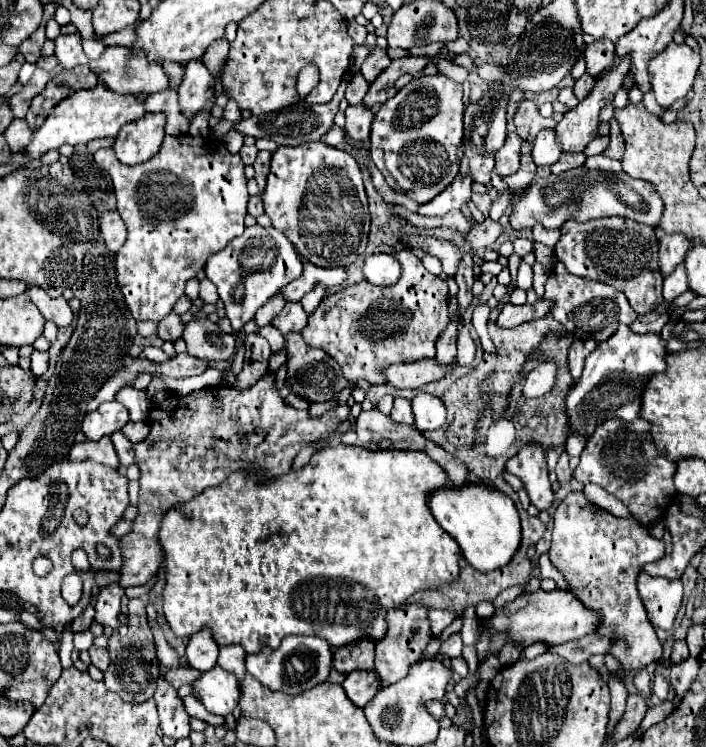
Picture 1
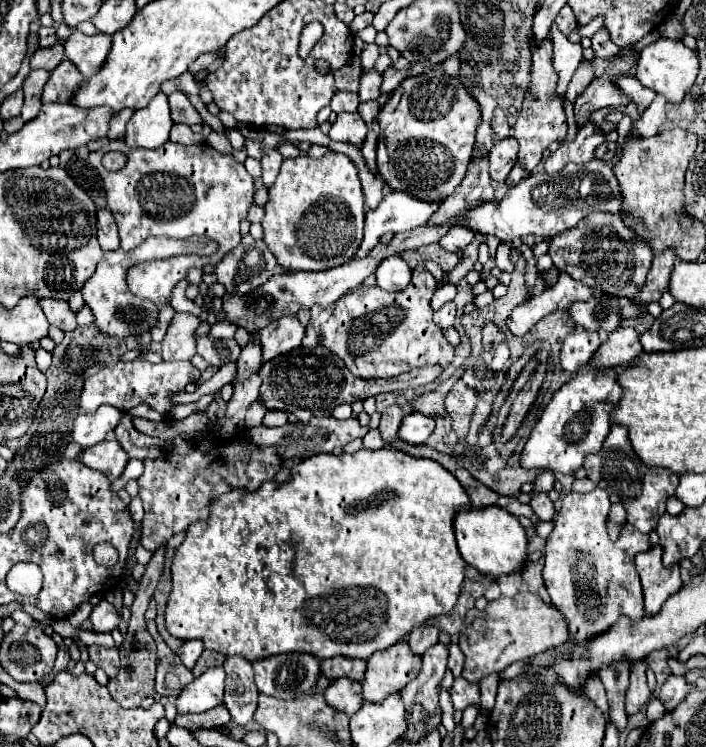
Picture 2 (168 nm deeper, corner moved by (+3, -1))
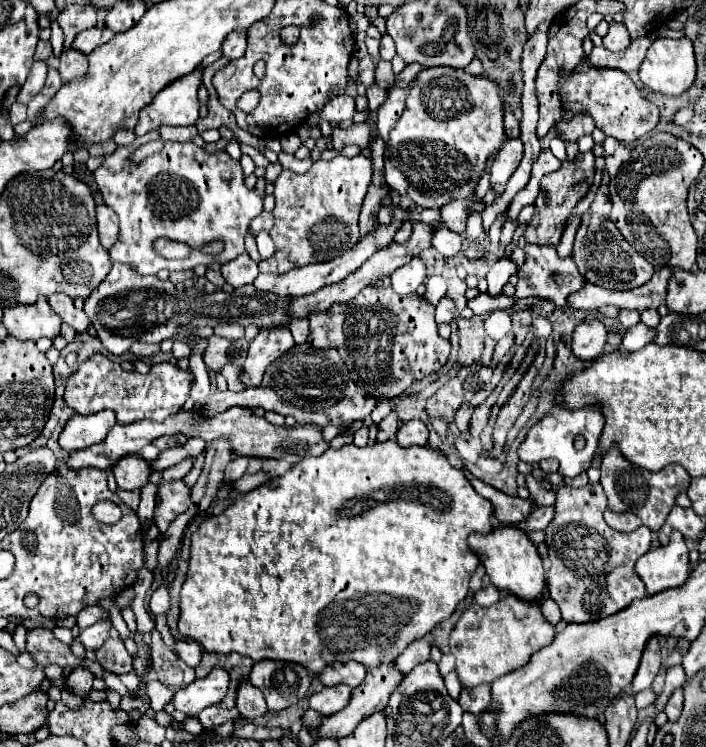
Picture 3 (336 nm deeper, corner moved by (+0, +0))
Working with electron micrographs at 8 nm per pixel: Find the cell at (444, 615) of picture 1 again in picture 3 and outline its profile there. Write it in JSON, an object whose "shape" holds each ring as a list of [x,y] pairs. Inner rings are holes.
{"shape":[[[426,639],[420,641],[412,641],[412,645],[408,645],[404,649],[404,653],[396,659],[396,669],[400,673],[408,673],[412,671],[418,663],[428,661],[428,653],[430,653],[430,643]]]}

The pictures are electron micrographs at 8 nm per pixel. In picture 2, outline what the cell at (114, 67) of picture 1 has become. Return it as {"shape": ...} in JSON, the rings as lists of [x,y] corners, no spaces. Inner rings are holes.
{"shape":[[[75,30],[65,44],[65,56],[79,68],[85,78],[91,78],[105,64],[111,52],[111,42],[113,40],[109,34],[85,36]]]}

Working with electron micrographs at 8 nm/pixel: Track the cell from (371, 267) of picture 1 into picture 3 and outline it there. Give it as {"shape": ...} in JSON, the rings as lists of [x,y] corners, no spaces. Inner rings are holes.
{"shape":[[[416,257],[408,265],[392,273],[392,289],[400,295],[416,293],[416,289],[424,283],[424,279],[426,279],[426,265],[422,263],[422,259]]]}

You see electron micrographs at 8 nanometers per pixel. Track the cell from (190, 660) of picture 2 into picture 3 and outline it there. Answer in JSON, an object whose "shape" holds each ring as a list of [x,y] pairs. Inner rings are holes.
{"shape":[[[176,641],[174,645],[174,653],[188,665],[188,667],[196,667],[200,663],[200,645],[194,643],[194,641]]]}

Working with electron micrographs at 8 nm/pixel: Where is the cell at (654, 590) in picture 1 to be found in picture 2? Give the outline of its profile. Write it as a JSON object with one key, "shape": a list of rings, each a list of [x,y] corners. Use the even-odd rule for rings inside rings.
{"shape":[[[653,546],[649,552],[635,556],[635,566],[641,576],[643,596],[645,596],[645,612],[649,616],[655,616],[663,602],[677,594],[681,590],[681,578],[679,578],[679,566],[665,568],[661,564],[661,546]]]}

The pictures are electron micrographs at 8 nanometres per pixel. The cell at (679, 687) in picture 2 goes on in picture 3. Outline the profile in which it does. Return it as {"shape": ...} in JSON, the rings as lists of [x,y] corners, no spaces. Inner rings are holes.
{"shape":[[[678,689],[678,691],[672,693],[672,697],[670,697],[670,701],[668,701],[666,709],[664,709],[670,723],[678,721],[680,713],[682,713],[682,705],[684,705],[684,693],[682,693],[682,689]]]}

